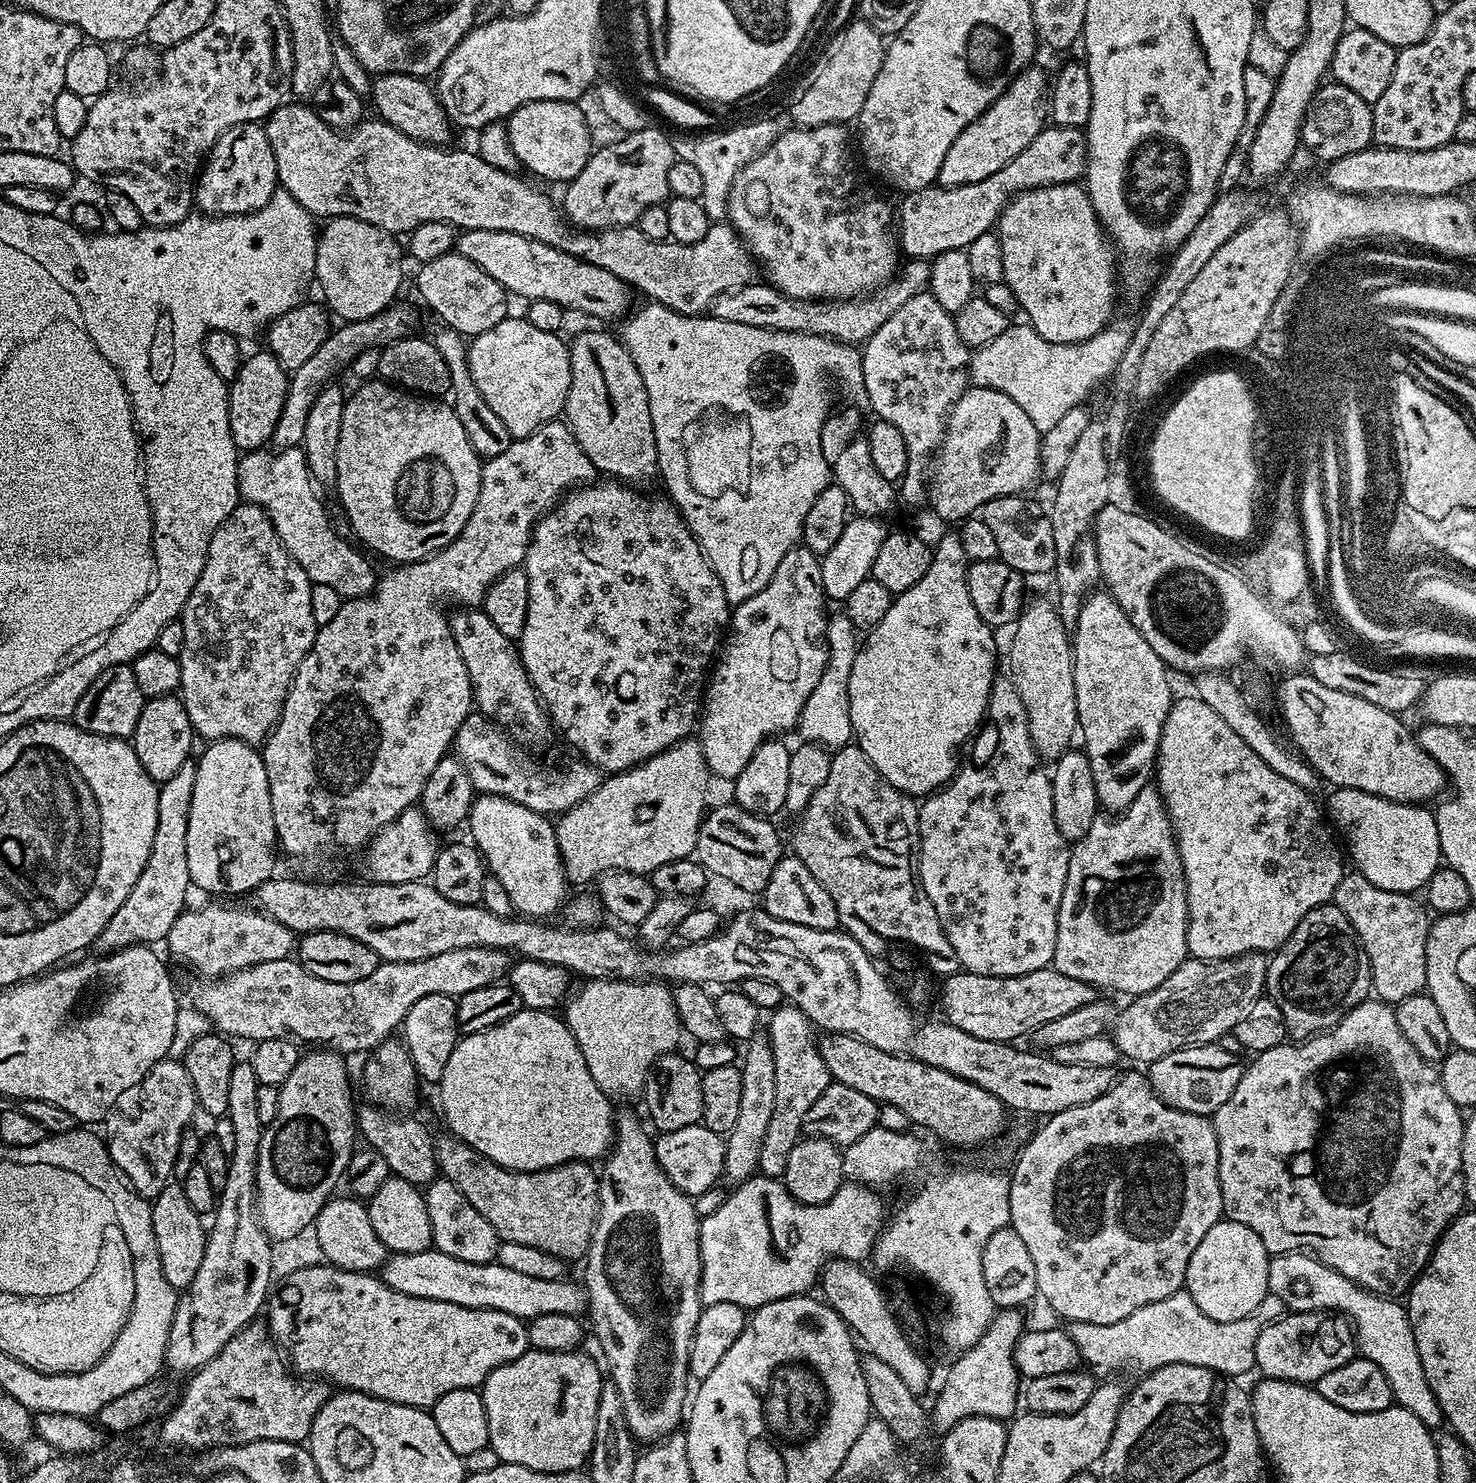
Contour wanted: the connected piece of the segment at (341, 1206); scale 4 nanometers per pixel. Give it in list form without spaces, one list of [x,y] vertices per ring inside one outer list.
[[[336,1194],[325,1200],[322,1210],[316,1215],[314,1233],[316,1232],[316,1244],[324,1255],[321,1257],[333,1268],[347,1272],[375,1273],[383,1268],[388,1259],[388,1248],[380,1241],[378,1234],[374,1234],[374,1226],[370,1226],[367,1203],[348,1194],[340,1195]]]

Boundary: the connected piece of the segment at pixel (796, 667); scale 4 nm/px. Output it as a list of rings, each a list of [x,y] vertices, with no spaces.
[[[797,546],[790,549],[782,558],[782,562],[778,562],[778,570],[774,570],[770,582],[766,582],[766,586],[762,586],[762,590],[758,590],[758,594],[746,598],[746,602],[737,604],[731,609],[730,627],[727,629],[726,639],[718,652],[718,663],[711,669],[706,680],[706,691],[702,697],[702,719],[698,724],[700,749],[706,758],[708,771],[713,777],[721,776],[722,779],[728,780],[727,782],[735,781],[736,776],[742,774],[742,770],[746,770],[746,762],[750,762],[750,758],[754,758],[754,750],[758,750],[758,746],[762,746],[764,740],[779,737],[784,734],[780,732],[788,732],[791,728],[793,731],[799,725],[802,706],[806,706],[806,698],[810,698],[814,686],[818,686],[818,678],[822,678],[822,670],[826,670],[826,662],[828,661],[826,630],[828,629],[829,613],[824,612],[826,597],[822,586],[820,561],[821,557],[813,554],[809,548]]]

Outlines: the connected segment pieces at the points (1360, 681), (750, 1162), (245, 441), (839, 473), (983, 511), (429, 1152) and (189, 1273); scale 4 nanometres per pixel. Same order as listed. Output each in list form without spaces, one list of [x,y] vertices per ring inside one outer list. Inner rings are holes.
[[[1344,650],[1313,655],[1307,661],[1306,668],[1312,677],[1329,690],[1343,690],[1345,694],[1366,698],[1366,702],[1374,702],[1374,706],[1382,706],[1382,710],[1397,714],[1404,714],[1407,708],[1415,709],[1426,687],[1426,680],[1412,672],[1387,672],[1384,668],[1375,668],[1372,664],[1363,664],[1362,661],[1347,656]]]
[[[757,1030],[743,1045],[739,1070],[742,1074],[742,1099],[738,1118],[726,1134],[724,1142],[726,1162],[723,1179],[732,1180],[733,1185],[749,1180],[759,1169],[762,1138],[766,1138],[766,1126],[770,1126],[770,1114],[774,1114],[774,1050],[768,1041],[767,1031]]]
[[[267,350],[243,357],[238,374],[230,382],[228,405],[230,406],[230,434],[237,449],[260,450],[271,441],[274,426],[278,426],[278,414],[282,414],[282,402],[286,402],[286,390],[290,376],[283,366]]]
[[[838,408],[829,411],[820,431],[822,458],[826,458],[831,479],[842,490],[846,490],[853,513],[877,518],[887,517],[887,512],[892,508],[892,496],[894,500],[894,484],[878,474],[878,469],[870,458],[866,420],[860,417],[856,408]]]
[[[1024,494],[994,498],[980,507],[978,516],[994,534],[998,542],[998,557],[1015,572],[1024,573],[1025,577],[1040,576],[1043,572],[1051,573],[1056,567],[1054,550],[1054,530],[1052,517],[1036,500],[1027,500]]]
[[[364,1102],[356,1108],[356,1126],[363,1143],[386,1158],[389,1173],[417,1186],[427,1186],[437,1179],[436,1141],[420,1120],[388,1120],[389,1109]]]
[[[170,1181],[160,1194],[152,1200],[151,1218],[154,1225],[155,1242],[158,1244],[159,1258],[162,1260],[162,1272],[166,1280],[177,1290],[187,1288],[197,1274],[205,1254],[207,1231],[202,1226],[201,1215],[187,1201],[183,1183]]]

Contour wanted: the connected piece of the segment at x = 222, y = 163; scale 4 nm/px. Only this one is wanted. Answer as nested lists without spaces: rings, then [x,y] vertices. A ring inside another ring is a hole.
[[[259,123],[235,124],[216,139],[216,145],[208,153],[199,173],[198,187],[194,192],[194,204],[201,213],[210,216],[241,216],[247,212],[257,212],[278,190],[274,152],[270,150],[270,140],[266,138]]]

